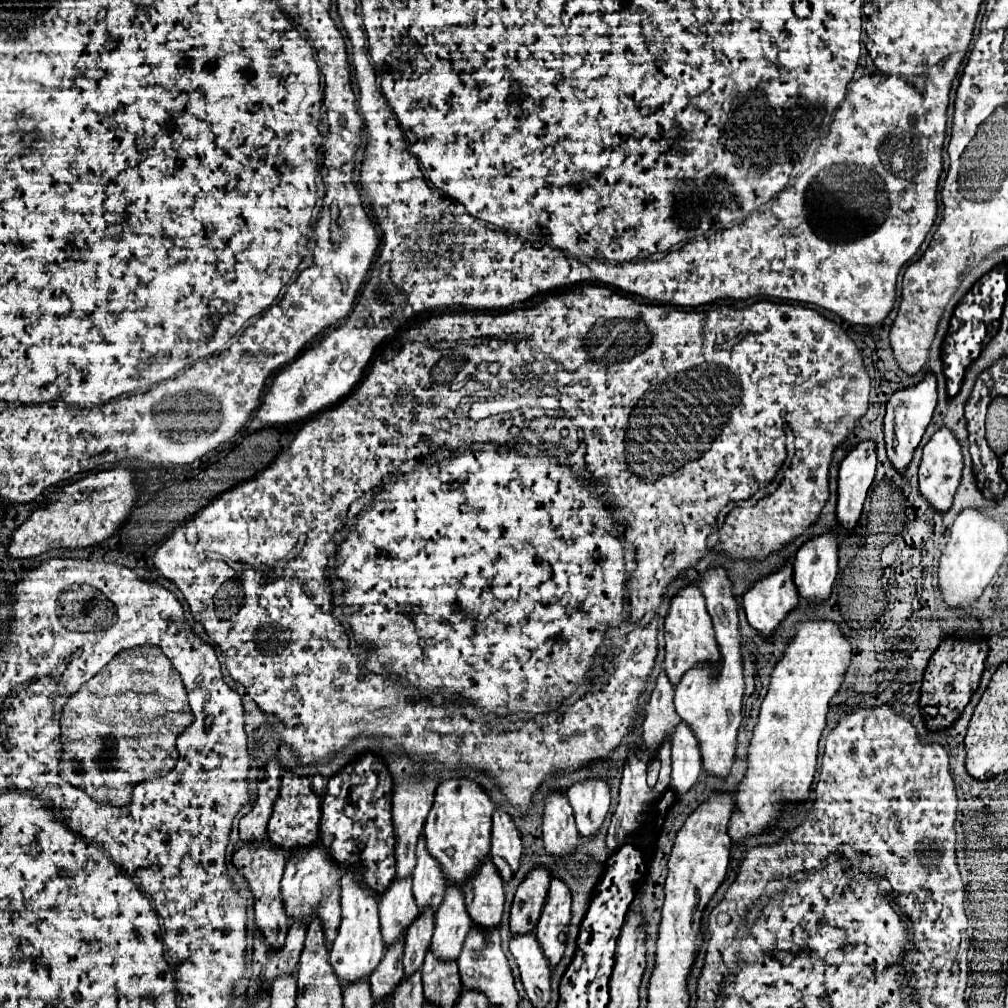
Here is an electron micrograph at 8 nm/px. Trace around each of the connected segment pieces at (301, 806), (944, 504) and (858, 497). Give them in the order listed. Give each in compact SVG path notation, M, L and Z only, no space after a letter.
M284 771L280 797L274 805L272 819L268 823L268 839L278 843L280 849L292 851L292 847L304 847L304 843L312 843L318 839L318 823L320 823L320 805L326 793L326 779L316 777L296 777L292 771Z
M942 427L940 431L934 433L934 437L924 447L924 457L922 457L922 463L920 463L920 493L930 503L930 507L934 511L946 513L952 507L954 493L960 485L960 473L962 473L960 443L956 441L956 437L952 435L950 429Z
M872 441L860 443L840 465L836 519L844 533L852 533L862 515L862 503L876 473L876 447Z

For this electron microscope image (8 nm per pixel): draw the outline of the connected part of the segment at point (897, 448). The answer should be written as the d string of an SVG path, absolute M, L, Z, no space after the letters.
M926 373L922 383L910 389L900 389L890 397L886 407L886 417L884 417L884 439L886 439L888 459L898 473L906 473L912 455L932 419L934 407L936 407L936 379L932 373Z

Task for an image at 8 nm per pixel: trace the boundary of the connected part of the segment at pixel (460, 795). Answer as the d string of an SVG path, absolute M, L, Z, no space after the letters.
M450 779L438 785L434 805L424 825L424 839L428 853L438 861L446 881L454 881L458 887L464 887L464 879L468 879L468 875L488 859L492 813L494 803L478 783L468 779Z

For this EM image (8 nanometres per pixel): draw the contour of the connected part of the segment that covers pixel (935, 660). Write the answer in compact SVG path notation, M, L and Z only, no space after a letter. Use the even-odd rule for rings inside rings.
M944 639L938 651L930 657L928 667L924 671L924 683L920 691L920 713L926 719L928 731L940 731L950 727L964 711L964 707L970 703L972 693L976 691L980 683L980 675L984 671L984 659L988 657L988 645L976 643L976 641L960 641L960 639ZM926 707L932 707L934 711L924 711Z

